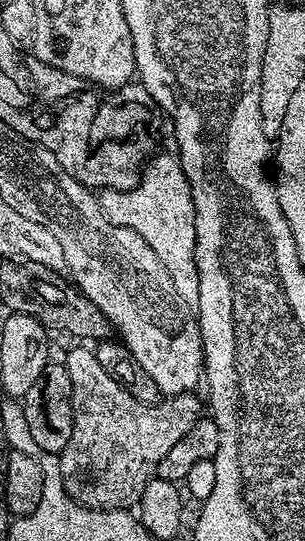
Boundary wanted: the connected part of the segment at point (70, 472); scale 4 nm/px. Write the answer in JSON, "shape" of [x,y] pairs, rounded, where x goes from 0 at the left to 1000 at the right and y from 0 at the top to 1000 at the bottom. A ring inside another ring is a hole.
{"shape":[[[262,640],[275,643],[249,643],[216,660],[223,675],[223,689],[230,691],[230,713],[236,715],[236,763],[243,765],[243,795],[230,802],[230,817],[216,817],[207,835],[193,837],[197,845],[197,874],[210,885],[216,906],[230,913],[230,921],[275,939],[390,939],[397,943],[430,941],[436,935],[456,933],[466,921],[466,906],[479,906],[479,891],[492,891],[511,880],[511,863],[518,854],[531,854],[531,847],[544,847],[548,835],[564,830],[584,810],[597,810],[597,802],[610,802],[610,795],[623,795],[623,787],[636,787],[643,776],[659,774],[652,730],[620,728],[610,732],[570,732],[538,736],[521,747],[479,749],[459,741],[446,741],[423,728],[416,719],[377,702],[361,691],[334,680],[321,669],[311,649],[289,640]]]}

